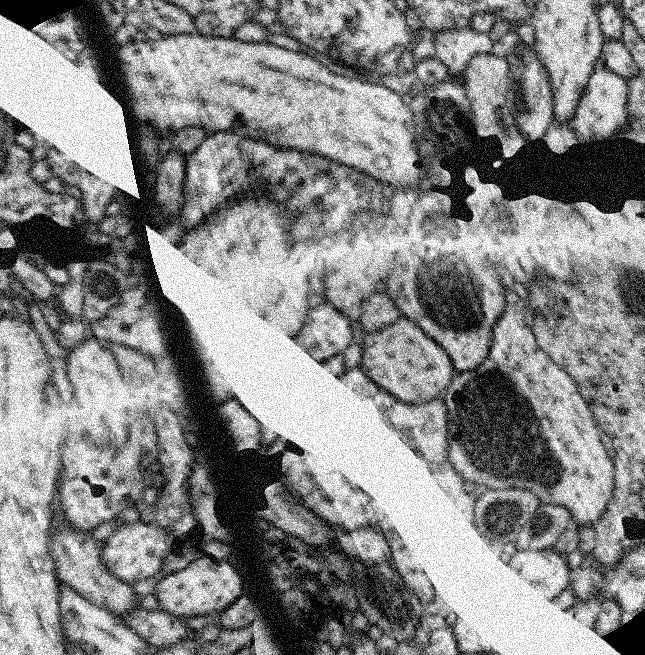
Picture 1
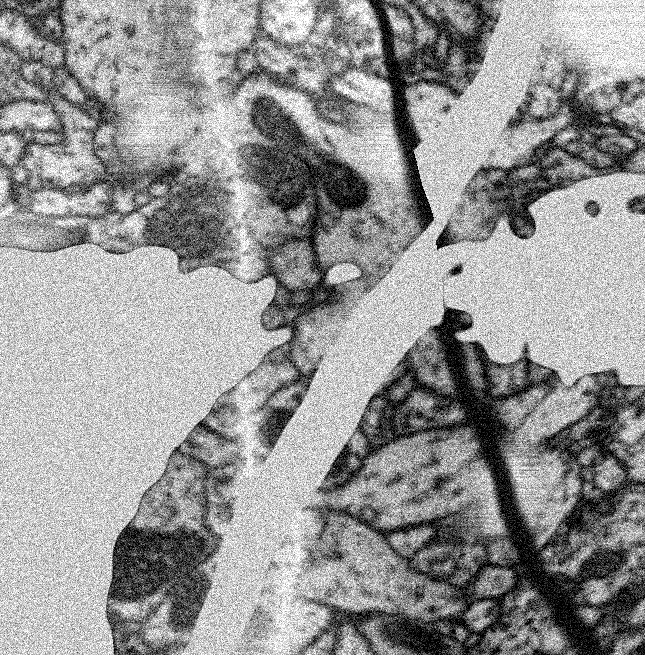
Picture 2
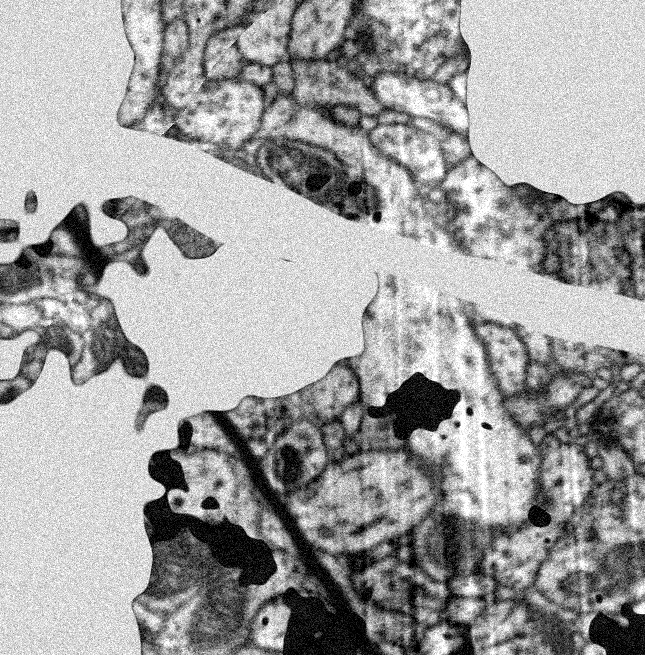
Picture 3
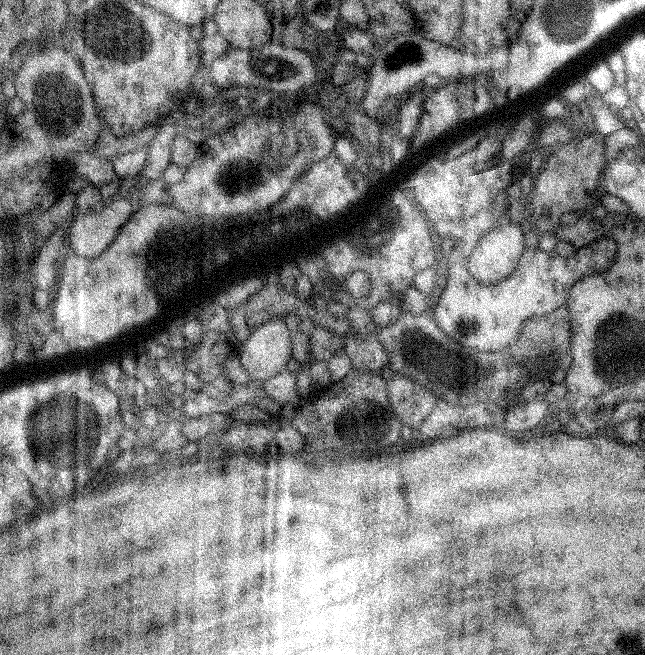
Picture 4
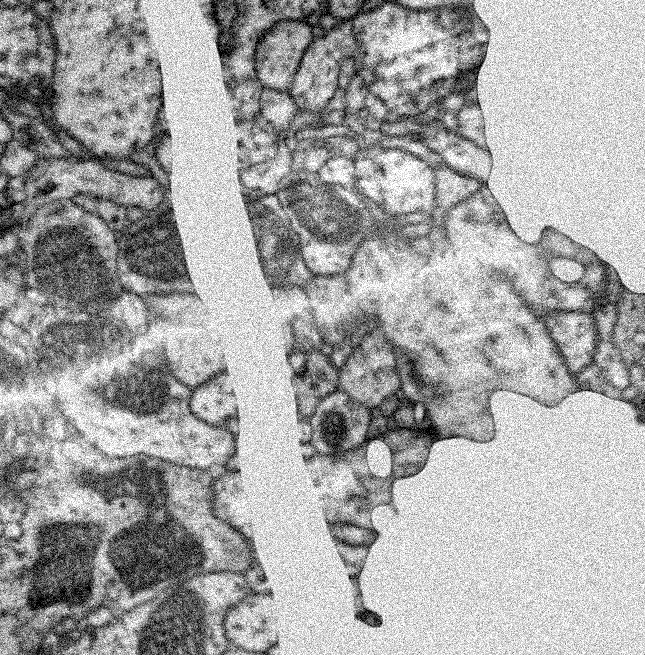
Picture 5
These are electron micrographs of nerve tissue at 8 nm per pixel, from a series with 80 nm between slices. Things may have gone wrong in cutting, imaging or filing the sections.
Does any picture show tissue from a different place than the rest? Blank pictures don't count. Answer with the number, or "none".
4

